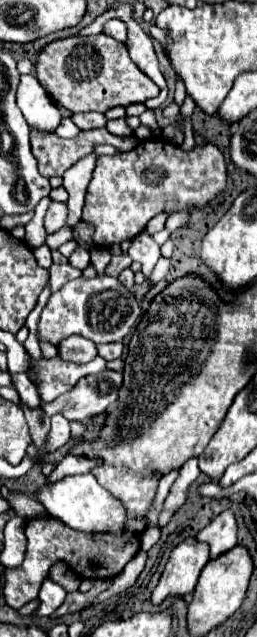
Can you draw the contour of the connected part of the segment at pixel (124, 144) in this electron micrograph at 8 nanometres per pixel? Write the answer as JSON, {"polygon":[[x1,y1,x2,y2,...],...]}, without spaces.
{"polygon":[[106,127,95,128,95,130,83,131,83,134,79,134,77,138,59,138,57,134,51,134,51,132,39,132,39,130,31,130,31,148,33,148,33,156,37,158,39,162,39,174,45,176,45,178,51,178,51,176,63,176,65,170,69,170,77,160,85,158,87,154,91,154,93,146,95,144,108,144,115,148,119,148,121,152,129,152,131,148,135,148,139,144,139,138,137,136,113,136]]}

